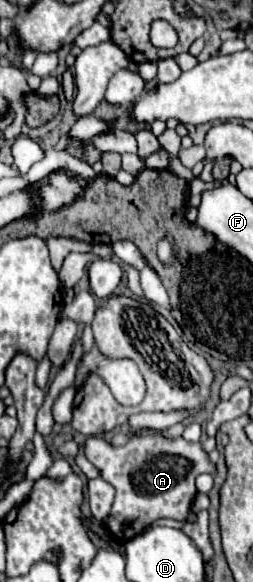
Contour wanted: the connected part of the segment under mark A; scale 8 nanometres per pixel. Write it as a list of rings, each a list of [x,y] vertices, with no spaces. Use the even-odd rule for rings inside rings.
[[[135,430],[131,432],[131,440],[121,448],[111,448],[111,444],[97,436],[91,436],[85,442],[85,456],[99,468],[101,478],[117,490],[107,530],[119,540],[129,540],[161,518],[185,522],[197,496],[195,478],[199,474],[217,474],[217,466],[209,460],[209,452],[205,452],[201,444],[191,444],[183,438],[167,440],[163,436],[135,436]]]

